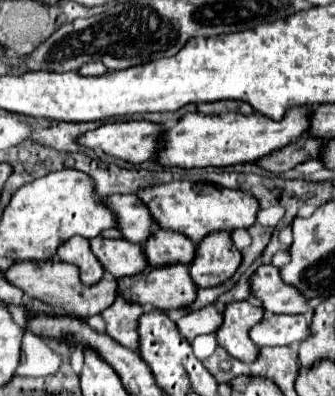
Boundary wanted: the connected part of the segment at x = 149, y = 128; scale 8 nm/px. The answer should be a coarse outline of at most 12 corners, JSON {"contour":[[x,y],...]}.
{"contour":[[114,121],[76,143],[138,165],[158,151],[162,125]]}

